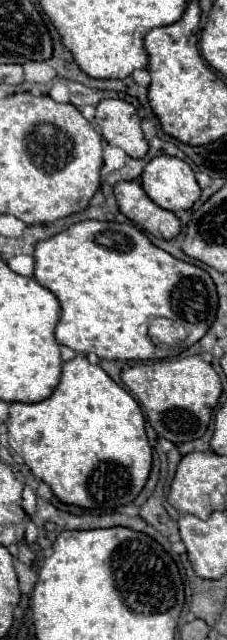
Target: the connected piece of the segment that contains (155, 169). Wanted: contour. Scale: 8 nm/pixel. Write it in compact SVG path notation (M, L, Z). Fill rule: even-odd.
M167 154L155 156L143 168L141 184L147 196L157 206L171 210L171 212L191 208L201 194L201 188L195 180L195 172L191 170L191 166Z

